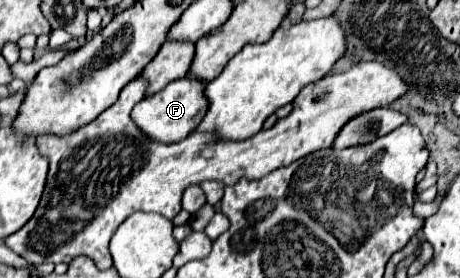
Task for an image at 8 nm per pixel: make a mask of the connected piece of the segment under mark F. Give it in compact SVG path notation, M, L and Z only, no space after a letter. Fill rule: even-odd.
M194 77L176 79L160 93L142 99L134 107L132 119L154 141L162 141L162 143L182 141L186 135L194 131L194 127L198 127L198 119L202 119L202 115L206 113L206 95L202 95L204 89L206 89L206 81L202 79L194 79Z

